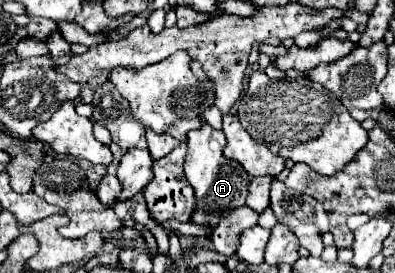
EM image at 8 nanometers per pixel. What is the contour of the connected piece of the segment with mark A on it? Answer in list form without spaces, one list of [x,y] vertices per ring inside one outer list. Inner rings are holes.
[[[201,120],[201,122],[203,122],[201,130],[189,132],[189,140],[187,140],[189,150],[187,150],[183,172],[185,172],[187,182],[195,190],[195,200],[199,202],[197,210],[193,210],[189,222],[193,222],[197,226],[209,226],[211,228],[209,232],[213,232],[223,216],[231,214],[231,210],[245,204],[251,178],[237,162],[231,162],[223,156],[223,148],[227,144],[225,134],[213,130],[205,120]]]

